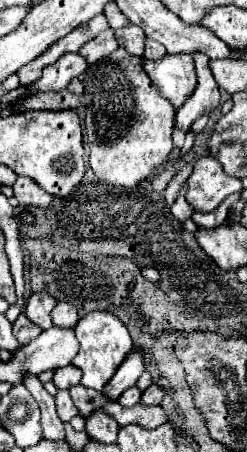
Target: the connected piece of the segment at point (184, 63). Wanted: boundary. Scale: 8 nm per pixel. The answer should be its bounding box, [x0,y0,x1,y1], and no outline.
[142,54,196,110]

